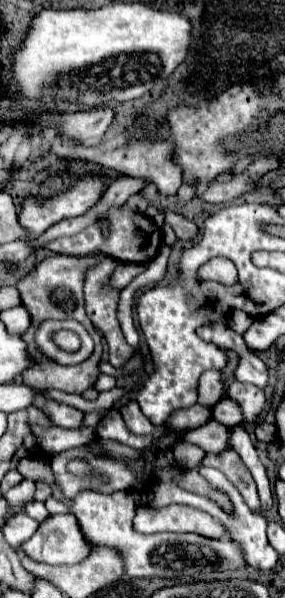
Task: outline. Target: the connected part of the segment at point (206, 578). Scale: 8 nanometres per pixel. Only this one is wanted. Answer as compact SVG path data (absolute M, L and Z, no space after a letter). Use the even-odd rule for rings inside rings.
M24 458L18 468L22 468L24 478L38 478L52 486L54 498L62 500L72 508L76 514L84 536L94 546L116 546L126 562L126 574L130 578L176 578L182 582L212 582L220 580L222 574L246 568L244 552L240 544L234 540L220 540L220 538L206 538L200 534L180 534L180 532L158 532L158 534L138 534L132 530L134 513L125 516L129 509L136 509L134 496L130 492L116 492L116 494L96 494L96 492L82 492L74 500L66 500L60 490L56 488L52 470L48 460L44 458ZM129 502L133 502L129 505Z

